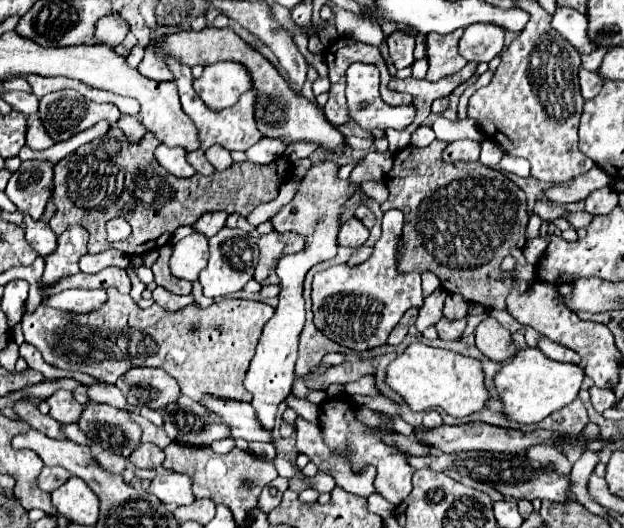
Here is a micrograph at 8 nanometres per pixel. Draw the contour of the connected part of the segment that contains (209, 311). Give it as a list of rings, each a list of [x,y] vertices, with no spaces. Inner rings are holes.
[[[108,288],[106,304],[94,312],[64,312],[58,324],[56,308],[38,306],[34,312],[24,314],[22,330],[26,342],[36,346],[48,364],[84,372],[106,384],[114,384],[130,368],[148,366],[168,372],[178,380],[182,394],[196,402],[202,396],[252,402],[250,392],[244,388],[244,376],[254,358],[262,328],[272,314],[274,308],[264,302],[236,298],[218,300],[204,310],[194,304],[178,312],[166,312],[158,304],[142,310],[128,294]]]

